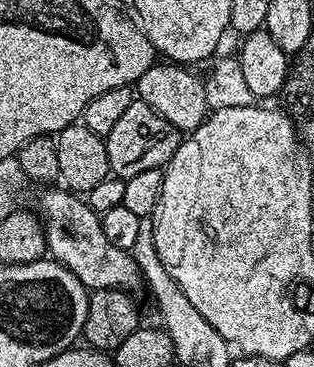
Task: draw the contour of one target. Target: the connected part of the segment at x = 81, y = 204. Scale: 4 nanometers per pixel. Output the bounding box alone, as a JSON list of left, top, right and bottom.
[36,186,143,290]

